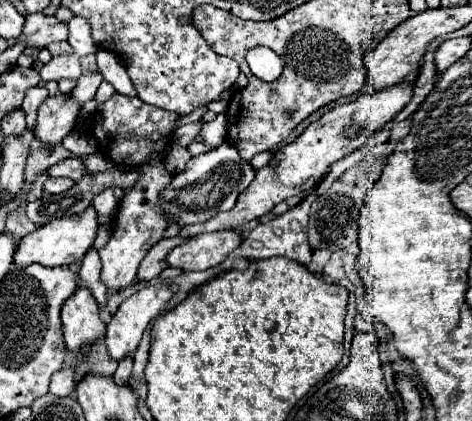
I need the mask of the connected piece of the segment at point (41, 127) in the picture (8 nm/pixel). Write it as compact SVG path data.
M57 93L55 97L49 97L39 109L35 135L51 145L63 141L63 137L73 131L79 111L81 105L69 95Z

